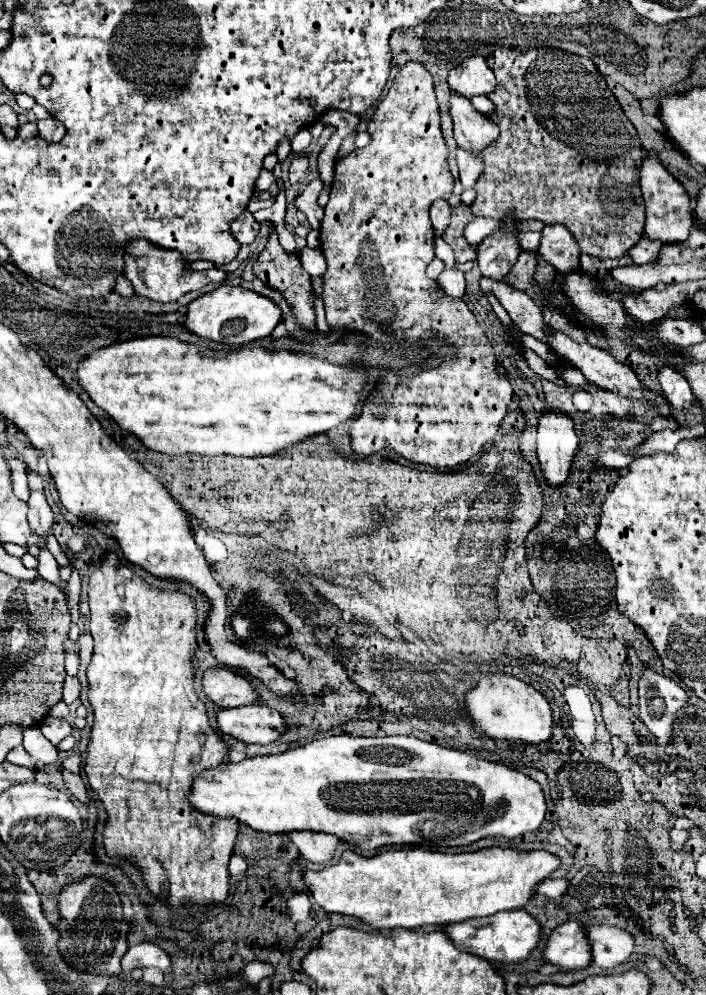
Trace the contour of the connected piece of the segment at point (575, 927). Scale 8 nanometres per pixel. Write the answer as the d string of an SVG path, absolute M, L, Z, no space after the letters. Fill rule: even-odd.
M568 920L560 924L548 936L544 958L564 972L586 968L592 962L592 952L588 948L588 934L584 932L584 924L588 922Z

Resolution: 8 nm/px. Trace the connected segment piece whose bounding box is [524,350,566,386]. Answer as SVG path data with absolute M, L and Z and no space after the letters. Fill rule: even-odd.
M524 350L524 362L526 362L536 374L542 376L544 379L550 380L559 386L566 386L564 381L558 378L554 370L548 367L547 363L544 362L536 352L532 352L532 350Z

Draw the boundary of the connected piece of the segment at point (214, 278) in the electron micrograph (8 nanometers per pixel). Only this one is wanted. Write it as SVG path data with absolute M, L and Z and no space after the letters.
M128 240L128 246L124 246L124 276L132 282L134 292L142 294L150 300L156 302L174 302L188 290L196 290L208 282L224 282L226 272L222 268L210 268L202 272L190 272L188 264L182 262L180 252L176 250L166 250L166 248L156 248L148 240Z

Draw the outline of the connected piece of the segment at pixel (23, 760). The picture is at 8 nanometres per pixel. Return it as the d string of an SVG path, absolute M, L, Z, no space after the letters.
M16 746L16 748L10 750L6 756L6 760L14 762L14 764L20 764L20 766L26 766L26 768L32 768L32 770L38 768L36 760L24 750L24 746Z

